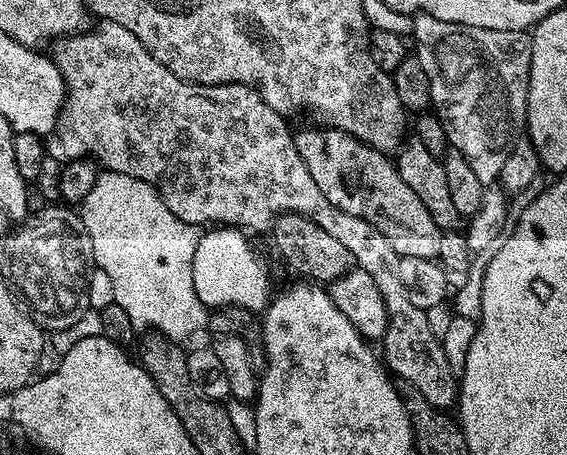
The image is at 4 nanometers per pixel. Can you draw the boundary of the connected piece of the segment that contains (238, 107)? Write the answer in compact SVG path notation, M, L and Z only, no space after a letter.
M102 20L97 23L94 29L89 27L80 33L66 35L60 38L52 46L52 49L53 62L59 67L65 80L65 102L57 120L55 138L57 137L62 151L66 153L64 155L66 158L87 157L96 161L102 170L123 175L135 175L135 179L143 179L147 183L151 183L159 191L163 203L167 203L167 207L171 207L171 215L183 219L183 223L191 223L198 227L209 227L216 223L221 227L236 227L242 231L250 231L249 229L269 231L272 230L274 221L284 213L301 213L307 219L319 223L319 227L323 227L323 231L327 231L327 235L339 239L339 243L343 243L343 247L347 247L347 251L351 251L354 262L360 268L365 269L367 275L371 275L371 279L375 279L375 284L379 287L379 295L383 295L383 301L389 312L389 327L383 338L383 346L385 345L383 360L390 374L397 379L402 377L410 385L408 388L412 392L423 395L423 399L427 399L427 403L431 403L436 409L449 411L454 408L455 398L459 393L459 377L452 373L447 355L444 354L442 338L437 337L435 331L431 331L431 323L427 323L425 310L415 307L415 303L411 303L411 298L403 287L399 271L400 255L395 251L395 247L391 247L391 243L387 243L387 239L383 239L383 235L379 235L379 231L375 231L375 227L371 227L371 223L339 211L329 202L327 195L323 195L323 191L319 191L319 187L315 187L315 179L311 179L311 171L307 171L307 163L303 163L293 142L294 134L289 133L288 127L285 126L286 118L273 110L261 98L257 90L252 89L250 85L194 85L182 77L176 77L167 67L163 67L163 63L159 63L149 54L147 47L143 47L143 43L139 43L139 39L135 35L131 35L131 31L127 31L127 27L114 21Z

